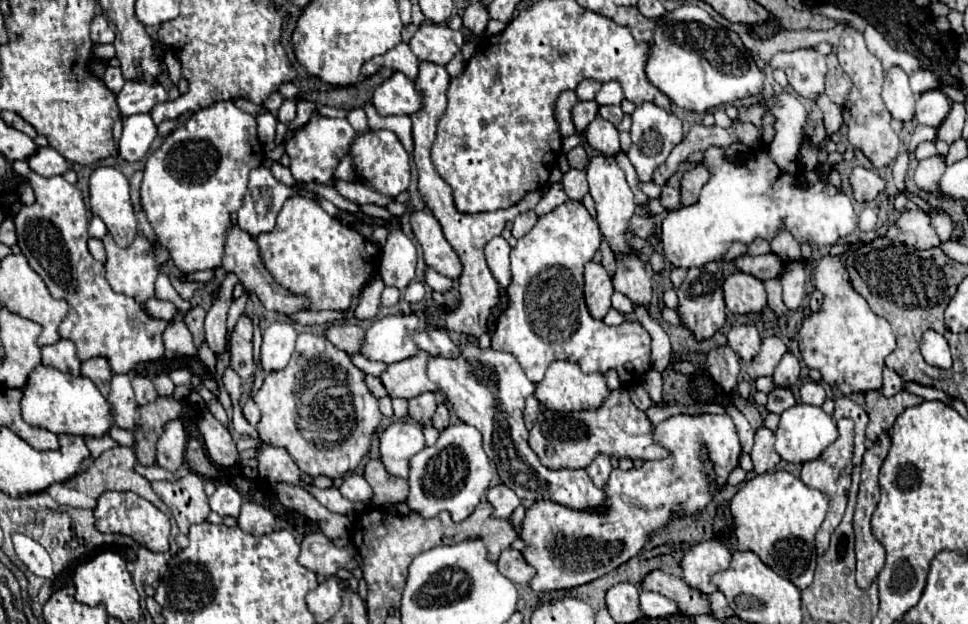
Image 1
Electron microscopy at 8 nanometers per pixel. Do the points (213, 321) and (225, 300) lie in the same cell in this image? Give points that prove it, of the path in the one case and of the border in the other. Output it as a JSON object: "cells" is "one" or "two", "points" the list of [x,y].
{"cells":"one","points":[[216,311]]}

